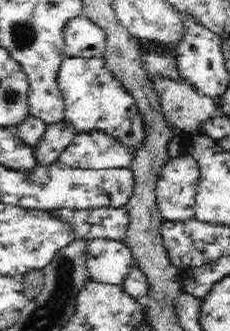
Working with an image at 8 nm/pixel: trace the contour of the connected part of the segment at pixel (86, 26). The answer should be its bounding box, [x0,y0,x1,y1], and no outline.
[64,16,106,59]

